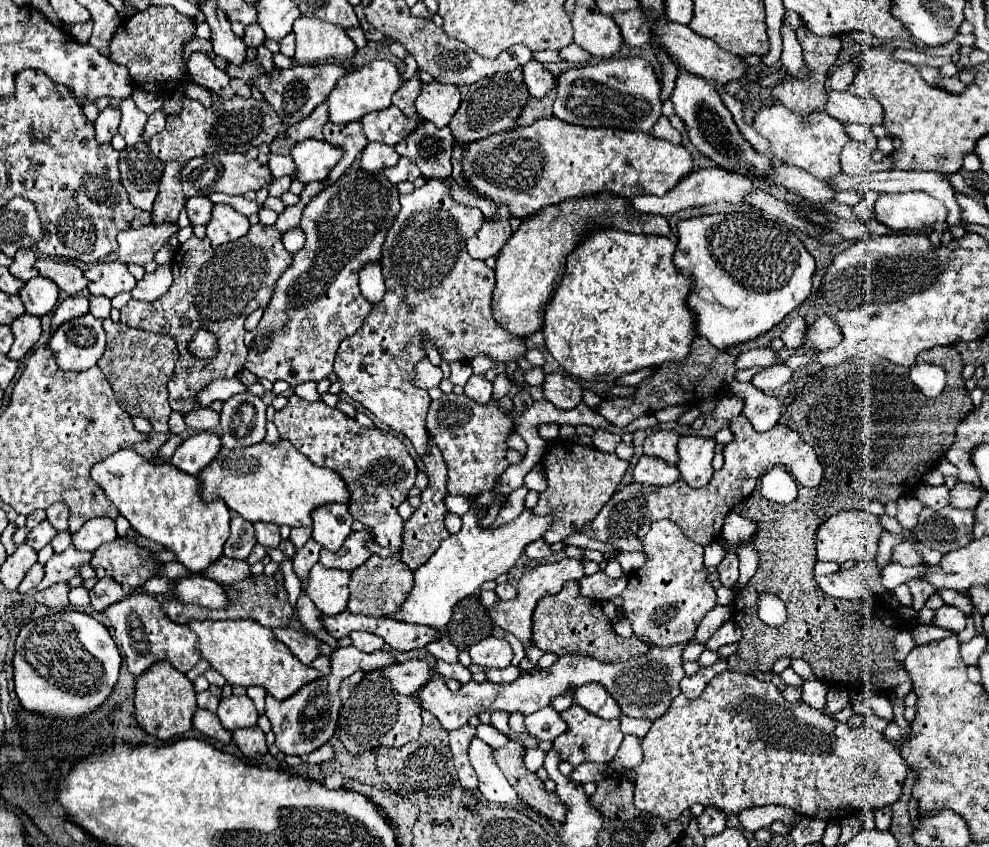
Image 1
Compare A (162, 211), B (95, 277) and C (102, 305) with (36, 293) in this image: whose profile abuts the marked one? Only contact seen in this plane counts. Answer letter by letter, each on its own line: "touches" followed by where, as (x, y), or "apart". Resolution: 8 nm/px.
A: apart
B: apart
C: apart

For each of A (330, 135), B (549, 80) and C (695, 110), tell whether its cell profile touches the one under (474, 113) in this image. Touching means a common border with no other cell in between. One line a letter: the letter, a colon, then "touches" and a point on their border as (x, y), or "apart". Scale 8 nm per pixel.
A: apart
B: touches (525, 83)
C: apart

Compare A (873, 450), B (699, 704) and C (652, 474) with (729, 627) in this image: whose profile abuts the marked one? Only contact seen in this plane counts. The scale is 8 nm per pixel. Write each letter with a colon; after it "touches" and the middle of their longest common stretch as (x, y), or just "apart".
A: touches (740, 627)
B: apart
C: apart

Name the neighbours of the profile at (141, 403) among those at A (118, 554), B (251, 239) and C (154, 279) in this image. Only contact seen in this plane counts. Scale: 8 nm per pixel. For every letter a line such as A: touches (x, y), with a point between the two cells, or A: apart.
A: apart
B: touches (175, 361)
C: apart

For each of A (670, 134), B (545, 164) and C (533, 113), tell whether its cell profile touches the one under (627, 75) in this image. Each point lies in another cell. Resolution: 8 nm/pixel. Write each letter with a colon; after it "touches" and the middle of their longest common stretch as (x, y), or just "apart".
A: touches (654, 124)
B: touches (598, 127)
C: touches (552, 105)

